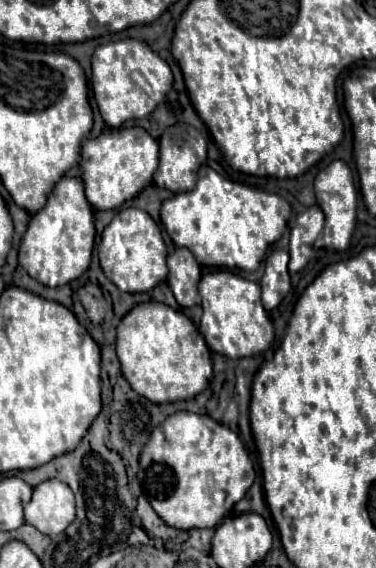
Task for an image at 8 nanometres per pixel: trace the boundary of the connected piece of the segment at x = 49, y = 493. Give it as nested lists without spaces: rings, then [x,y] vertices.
[[[47,479],[33,489],[31,501],[25,505],[25,523],[33,525],[43,535],[55,538],[73,519],[75,497],[65,483]]]

